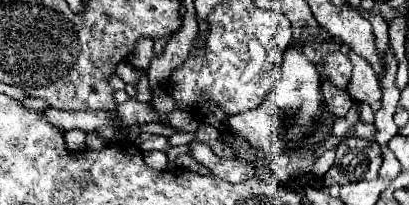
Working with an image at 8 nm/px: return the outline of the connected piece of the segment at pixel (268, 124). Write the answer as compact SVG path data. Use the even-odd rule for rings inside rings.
M295 40L287 46L283 56L281 78L275 84L275 88L269 92L269 96L263 100L263 104L259 104L259 108L231 116L229 124L241 138L245 138L255 148L263 150L267 156L283 154L283 150L289 150L295 144L295 140L309 134L315 118L319 116L319 106L321 106L319 86L321 86L321 78L315 66L307 60L307 56L303 56L303 42Z

